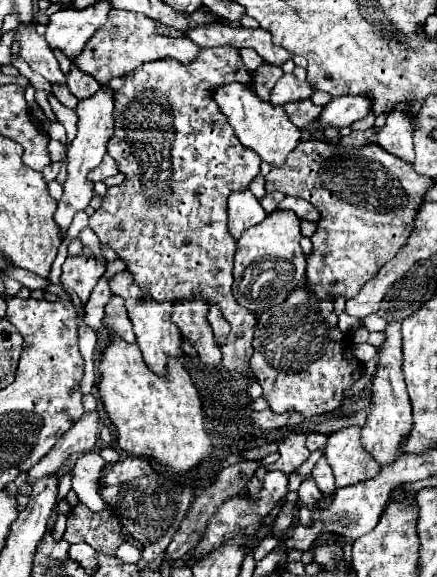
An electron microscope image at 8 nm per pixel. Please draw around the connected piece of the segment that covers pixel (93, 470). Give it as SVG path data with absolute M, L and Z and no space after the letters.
M89 451L89 453L83 453L71 469L73 491L77 493L79 501L93 511L101 511L105 505L97 491L103 467L105 467L105 461L101 459L101 455L95 451Z

